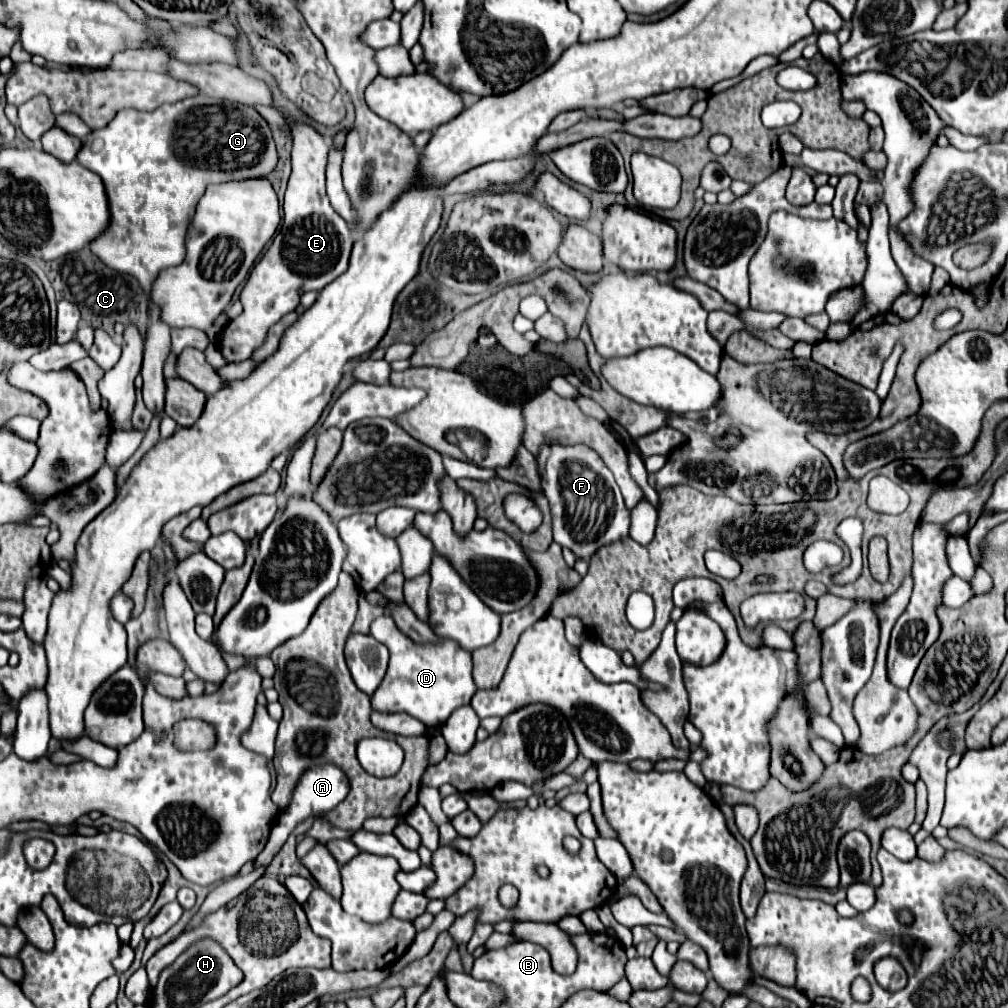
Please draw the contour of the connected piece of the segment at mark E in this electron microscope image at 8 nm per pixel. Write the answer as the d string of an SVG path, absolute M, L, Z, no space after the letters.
M307 125L293 127L293 173L285 191L283 227L245 281L239 295L243 313L229 321L219 333L221 343L217 341L217 347L227 363L245 361L251 351L263 343L267 329L285 313L295 311L301 293L321 291L323 285L329 285L349 267L353 239L345 219L335 213L325 193L327 153L329 145L315 129Z

